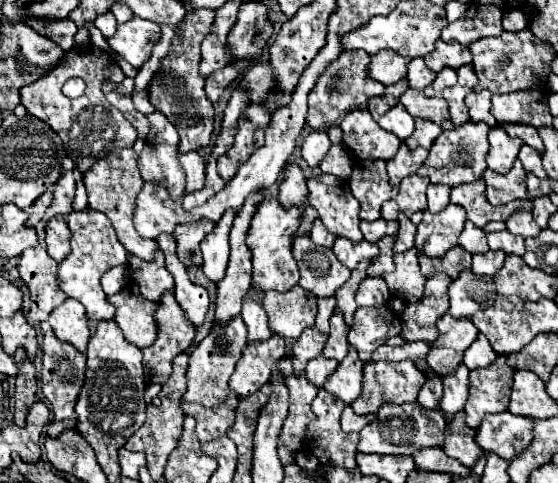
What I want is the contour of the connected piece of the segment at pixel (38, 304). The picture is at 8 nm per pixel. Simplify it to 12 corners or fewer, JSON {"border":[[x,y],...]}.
{"border":[[38,246],[20,256],[18,272],[30,288],[30,320],[66,300],[58,286],[58,264]]}

